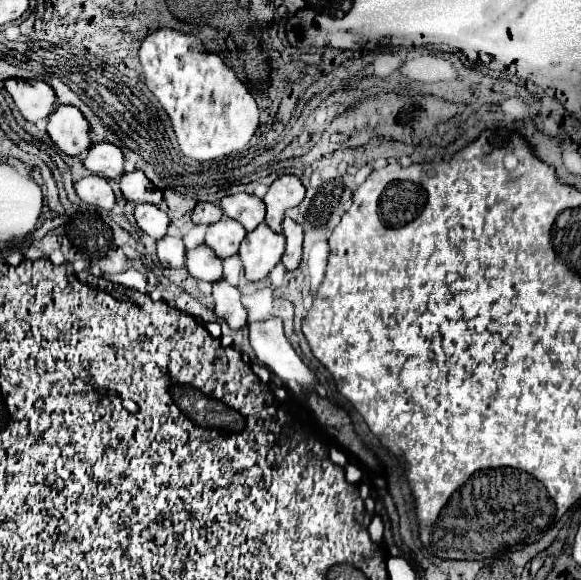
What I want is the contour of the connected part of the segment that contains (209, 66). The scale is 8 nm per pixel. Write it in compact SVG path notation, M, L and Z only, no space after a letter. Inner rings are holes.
M159 29L143 39L138 54L145 75L145 85L169 115L179 149L185 157L195 161L222 159L231 153L240 152L251 141L253 133L259 127L259 107L253 95L237 79L235 72L223 63L223 59L215 53L209 53L197 37L185 35L175 29Z

